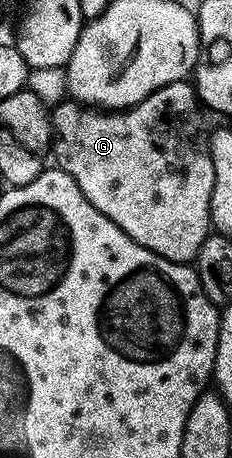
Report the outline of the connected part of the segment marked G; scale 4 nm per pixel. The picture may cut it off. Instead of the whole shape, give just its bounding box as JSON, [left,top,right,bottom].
[56,81,214,264]

